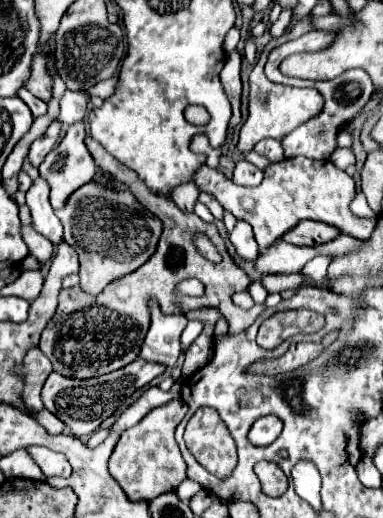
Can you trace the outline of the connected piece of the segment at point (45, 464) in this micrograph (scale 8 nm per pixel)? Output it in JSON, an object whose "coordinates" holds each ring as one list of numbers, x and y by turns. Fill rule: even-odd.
{"coordinates":[[28,447,28,453,34,457,34,461,40,465,40,469,46,477,64,477,64,479,68,479,72,475,72,467,70,467,68,459,62,453,50,451,46,447]]}

